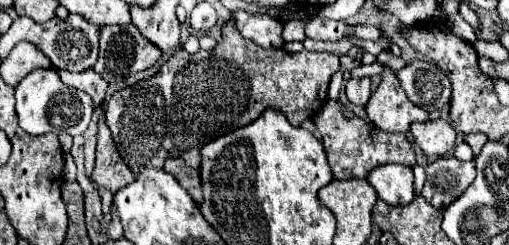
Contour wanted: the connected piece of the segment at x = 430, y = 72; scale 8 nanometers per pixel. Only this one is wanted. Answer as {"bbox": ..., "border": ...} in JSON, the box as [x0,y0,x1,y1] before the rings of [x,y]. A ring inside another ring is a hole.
{"bbox":[396,61,452,113],"border":[[[414,61],[404,69],[400,69],[396,77],[406,97],[418,107],[426,109],[428,113],[442,109],[444,103],[450,101],[452,95],[450,79],[440,67],[428,61]]]}

